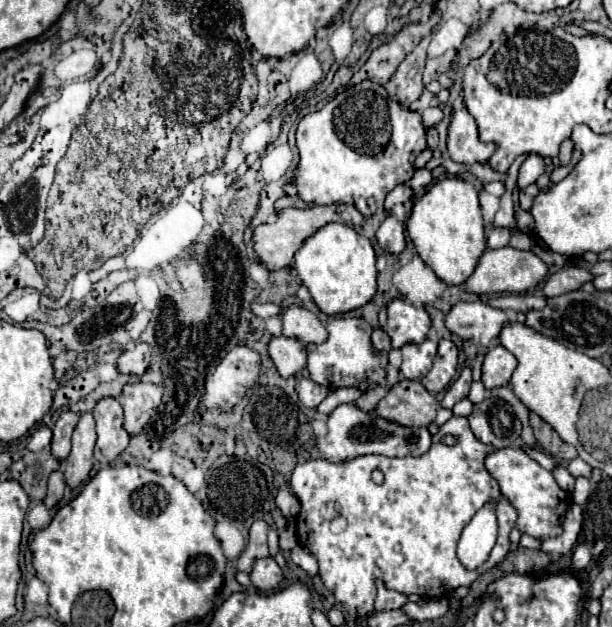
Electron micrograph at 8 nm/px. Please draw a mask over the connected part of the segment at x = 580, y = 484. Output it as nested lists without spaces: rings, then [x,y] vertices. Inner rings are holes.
[[[585,477],[576,478],[574,490],[572,492],[573,502],[579,505],[585,505],[591,495],[591,484],[590,480]]]

